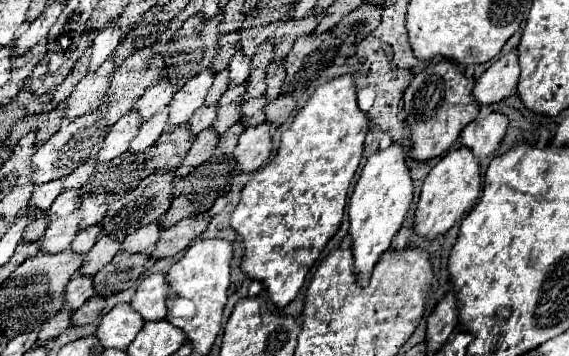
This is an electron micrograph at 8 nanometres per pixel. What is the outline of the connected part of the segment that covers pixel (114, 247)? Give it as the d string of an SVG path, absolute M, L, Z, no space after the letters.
M102 236L92 250L84 256L84 262L78 270L78 274L86 274L86 276L94 276L98 270L102 270L120 250L120 242L116 238L110 236Z

